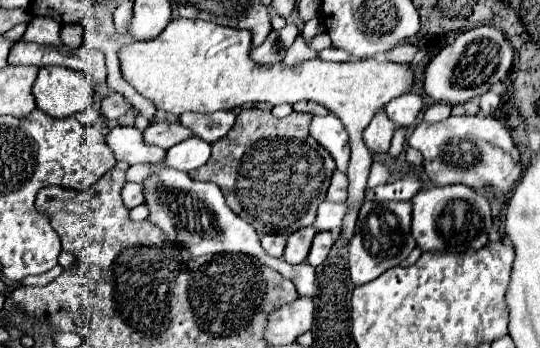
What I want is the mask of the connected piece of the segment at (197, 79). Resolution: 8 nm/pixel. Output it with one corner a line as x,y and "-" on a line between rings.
179,18
153,40
123,44
117,52
123,78
145,98
149,98
157,110
179,116
183,112
211,114
217,110
233,110
237,106
249,106
255,102
295,104
299,100
313,100
333,112
349,132
351,162
349,162
349,214
343,222
341,236
351,240
357,222
357,212
363,204
365,184
373,154
365,148
361,134
371,122
373,114
393,98
405,94
413,84
413,72
409,66
385,64
375,58
349,60
349,62
325,62
321,58
305,60
297,66
271,64
261,66
251,60
251,32
229,26
219,26
205,20

